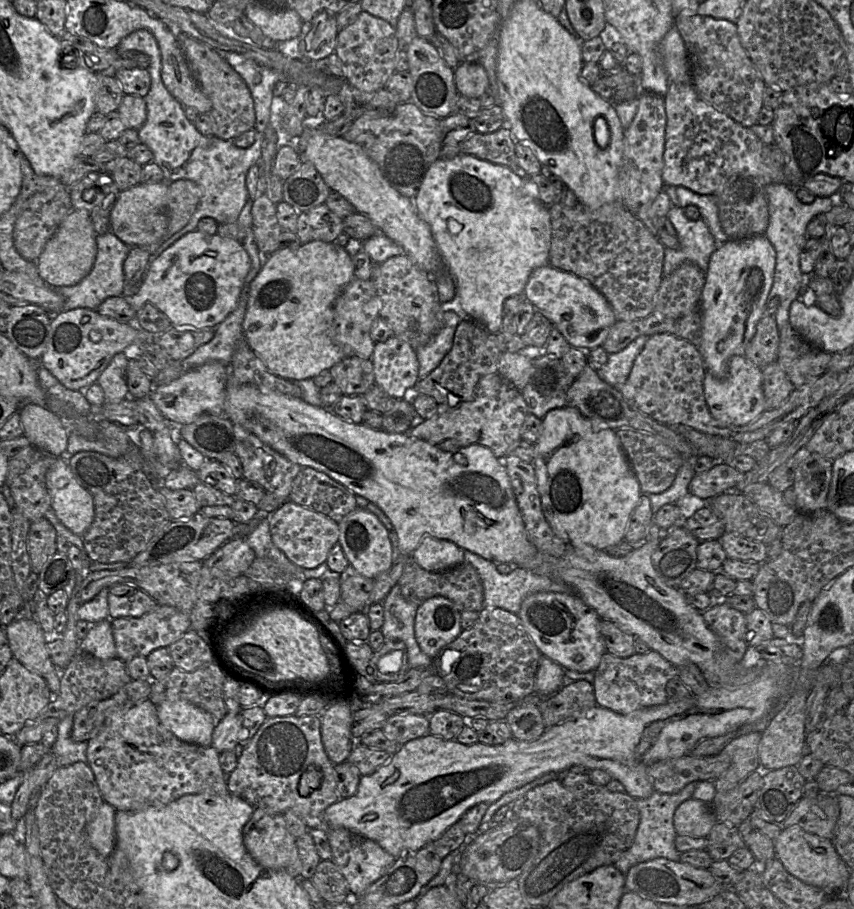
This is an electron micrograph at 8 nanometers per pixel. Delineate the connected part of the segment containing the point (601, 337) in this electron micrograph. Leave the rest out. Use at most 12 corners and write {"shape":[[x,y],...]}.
{"shape":[[550,265],[523,295],[571,347],[602,346],[617,322],[588,280]]}

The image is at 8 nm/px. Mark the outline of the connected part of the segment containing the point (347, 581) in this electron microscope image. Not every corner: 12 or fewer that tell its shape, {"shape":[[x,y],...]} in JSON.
{"shape":[[351,565],[339,575],[341,600],[366,612],[375,579]]}

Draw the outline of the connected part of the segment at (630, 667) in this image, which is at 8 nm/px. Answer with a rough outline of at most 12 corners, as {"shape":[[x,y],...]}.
{"shape":[[656,651],[606,652],[597,705],[627,715],[669,701],[678,668]]}

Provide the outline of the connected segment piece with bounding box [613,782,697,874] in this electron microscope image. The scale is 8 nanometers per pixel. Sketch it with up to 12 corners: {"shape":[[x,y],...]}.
{"shape":[[697,782],[636,799],[632,845],[613,864],[626,874],[655,858],[680,862],[674,813]]}

